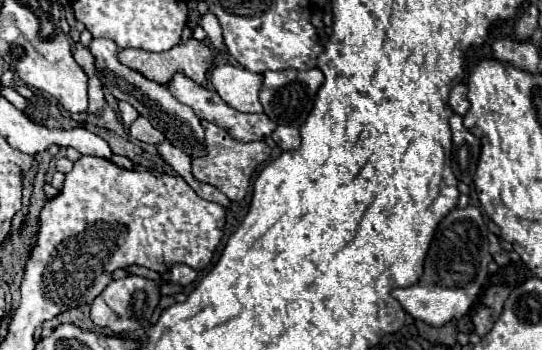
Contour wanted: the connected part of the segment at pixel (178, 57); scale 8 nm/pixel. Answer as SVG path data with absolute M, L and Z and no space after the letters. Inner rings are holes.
M191 37L187 43L181 43L181 45L169 49L169 51L163 51L163 53L153 53L153 51L145 51L145 49L123 49L123 51L119 51L119 59L127 67L133 67L135 71L141 71L145 77L149 77L149 79L153 79L161 85L165 85L173 77L173 73L181 71L189 79L193 79L195 83L206 87L206 76L211 69L211 47L205 45L203 41L197 41L197 39Z

